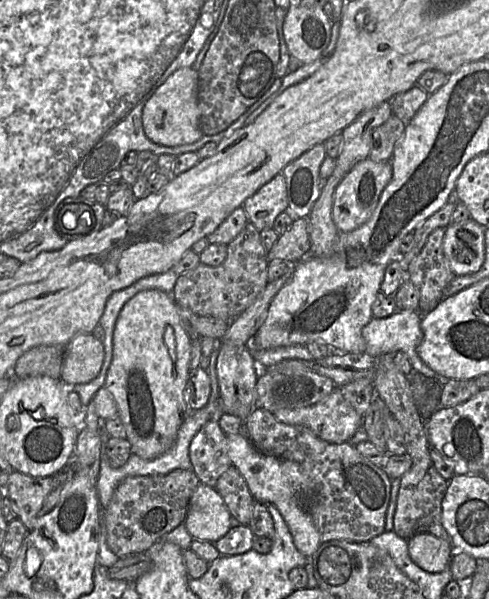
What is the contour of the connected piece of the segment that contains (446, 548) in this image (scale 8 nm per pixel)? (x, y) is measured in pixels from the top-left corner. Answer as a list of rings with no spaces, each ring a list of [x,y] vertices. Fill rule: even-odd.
[[[419,533],[408,540],[413,562],[429,573],[439,573],[450,566],[454,550],[450,543],[429,533]]]

